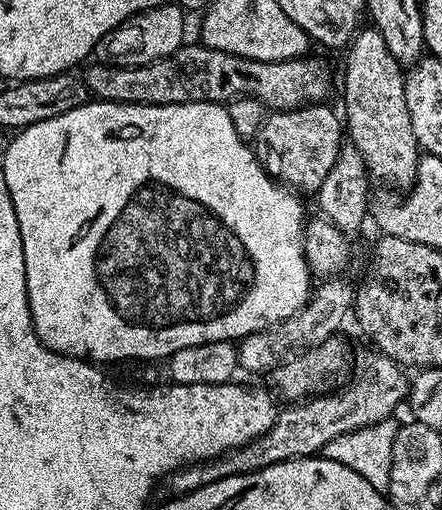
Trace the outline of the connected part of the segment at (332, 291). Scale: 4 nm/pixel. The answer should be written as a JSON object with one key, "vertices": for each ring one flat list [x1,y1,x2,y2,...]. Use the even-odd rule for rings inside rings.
{"vertices":[[326,278,313,289,312,295,303,308,269,328,265,332,253,332,237,341,238,367,246,372,273,373,279,364,291,354,301,353,308,348,316,348,330,336,339,331,338,327,351,315,354,306,355,285,346,278]]}

